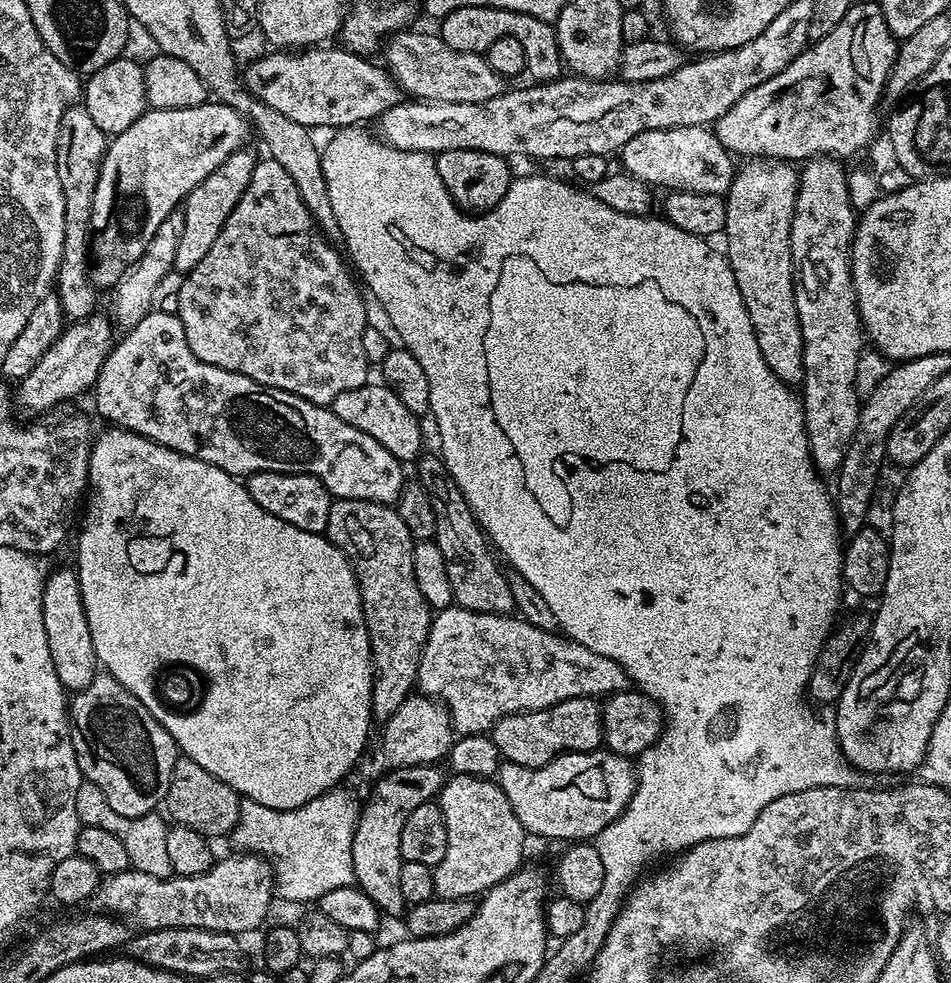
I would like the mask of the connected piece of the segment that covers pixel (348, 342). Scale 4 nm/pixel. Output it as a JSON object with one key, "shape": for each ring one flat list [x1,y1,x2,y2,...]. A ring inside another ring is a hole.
{"shape":[[257,159,254,174,250,174,250,186,246,186,246,194,242,194,242,198,238,198,238,206,234,206,234,210,230,210,230,218,226,218,226,226,222,226,222,234,218,234,214,246,210,246,206,258,202,258,202,262,198,262,198,266,194,266,194,270,190,270,181,279,184,281,180,284,180,293,176,296,174,311,180,317,182,330,186,330,186,342,190,342,190,350,194,350,194,354,198,354,198,358,202,358,202,362,206,362,210,366,222,366,222,370,237,372,267,388,286,390,290,394,298,394,302,398,306,398,306,402,325,406,331,406,334,398,338,398,338,394,342,394,342,390,354,390,365,384,366,361,362,350,362,334,366,327,366,321,364,321,365,293,362,291,349,261,342,255,341,249,337,248,330,243,328,237,316,225,316,219,306,208,306,202,302,200,302,194,298,192,298,186,294,184,294,178,290,178,290,174,286,174,286,170,282,170,282,166,278,166,276,160]]}

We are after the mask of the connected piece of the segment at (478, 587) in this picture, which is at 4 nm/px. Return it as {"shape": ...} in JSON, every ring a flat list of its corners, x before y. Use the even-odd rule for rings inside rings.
{"shape":[[424,454,415,461,414,467,416,467,415,479,426,490,426,494,430,494,430,503,434,506,434,514,436,515,434,539,438,550,442,550,442,559,446,561,446,570,450,574,450,590,452,591,453,601,471,612,485,612,486,614,498,614,499,616,509,615,514,609,514,598,510,594,505,569,500,569,501,561,498,559,497,553,494,551,488,537,484,535,483,528,474,518,462,490,458,490,454,478,450,478,443,459,436,454,433,454,433,456]]}

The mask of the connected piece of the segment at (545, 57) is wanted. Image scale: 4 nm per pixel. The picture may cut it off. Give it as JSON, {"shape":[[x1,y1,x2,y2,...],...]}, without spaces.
{"shape":[[462,6,441,19,438,34,451,49,462,50,462,54,484,56,498,38,518,38,526,50,527,75,544,82,561,79,566,65,560,53,560,39,553,21,539,20,530,14,506,10,498,6]]}

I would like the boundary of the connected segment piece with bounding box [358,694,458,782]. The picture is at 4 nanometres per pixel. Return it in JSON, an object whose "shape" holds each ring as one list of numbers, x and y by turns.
{"shape":[[423,694,407,696,392,717,383,721,382,728,384,733,380,736,380,745,369,747,358,765,358,772,369,782,375,782,398,768,414,768,418,764,439,765,439,760,451,753,458,740,458,733,444,704]]}

